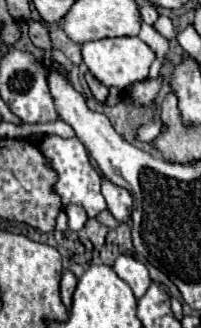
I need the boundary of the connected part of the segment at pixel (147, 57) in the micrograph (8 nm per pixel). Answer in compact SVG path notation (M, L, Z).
M122 36L122 38L102 38L96 42L84 42L82 44L82 60L88 66L88 70L104 84L104 86L116 86L126 88L134 82L140 82L148 76L148 70L154 62L156 54L138 38L138 36Z

